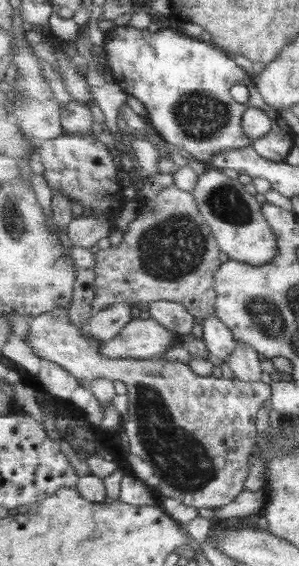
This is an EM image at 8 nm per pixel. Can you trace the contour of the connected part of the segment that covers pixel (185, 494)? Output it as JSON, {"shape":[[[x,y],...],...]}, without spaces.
{"shape":[[[70,305],[66,308],[58,308],[50,313],[43,313],[42,315],[36,316],[31,323],[28,330],[28,338],[24,340],[34,353],[37,353],[43,360],[56,362],[58,365],[62,365],[64,369],[67,369],[70,373],[75,374],[81,380],[92,381],[93,379],[106,378],[112,381],[121,381],[126,385],[129,396],[129,410],[128,419],[121,425],[120,436],[123,439],[127,439],[129,442],[129,451],[132,455],[137,455],[140,459],[148,461],[154,469],[154,474],[159,477],[159,485],[157,488],[157,494],[161,497],[172,497],[179,503],[191,505],[192,507],[208,507],[208,509],[216,509],[217,507],[224,507],[232,503],[244,490],[245,484],[247,483],[248,476],[250,475],[250,461],[257,445],[257,432],[256,432],[256,419],[258,419],[258,411],[260,407],[272,397],[272,387],[268,384],[268,380],[263,379],[260,381],[240,381],[234,376],[234,380],[216,378],[213,376],[204,377],[198,375],[189,364],[182,363],[179,361],[166,361],[162,359],[136,359],[134,357],[124,357],[122,359],[116,359],[115,357],[103,357],[101,349],[103,343],[101,339],[96,339],[92,335],[92,340],[84,338],[80,328],[75,326],[70,319]]]}

